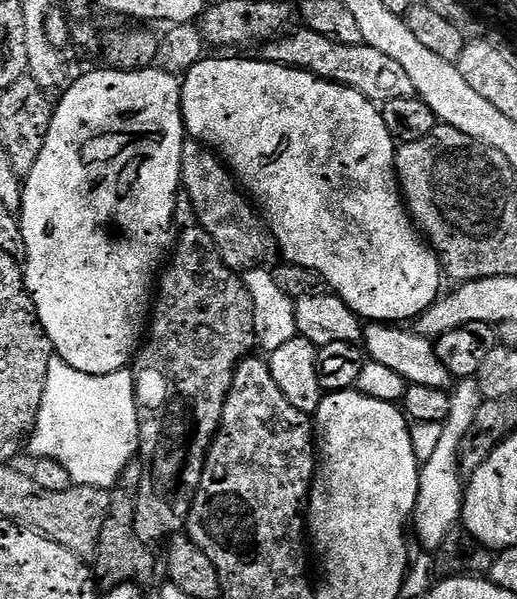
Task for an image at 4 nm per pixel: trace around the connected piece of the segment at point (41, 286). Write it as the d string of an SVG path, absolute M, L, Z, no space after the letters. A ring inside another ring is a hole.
M161 68L149 70L101 69L76 79L74 83L71 81L65 87L66 95L56 102L54 115L48 128L48 136L44 140L44 148L40 148L40 160L36 160L32 172L25 175L24 178L20 211L22 235L26 245L24 259L26 291L30 293L30 298L34 302L38 323L44 328L53 353L57 357L63 358L72 368L85 374L111 374L117 370L125 370L131 365L132 355L139 349L144 338L144 331L148 326L156 275L163 269L176 242L174 209L178 203L182 186L181 148L184 141L184 127L182 124L181 81Z

